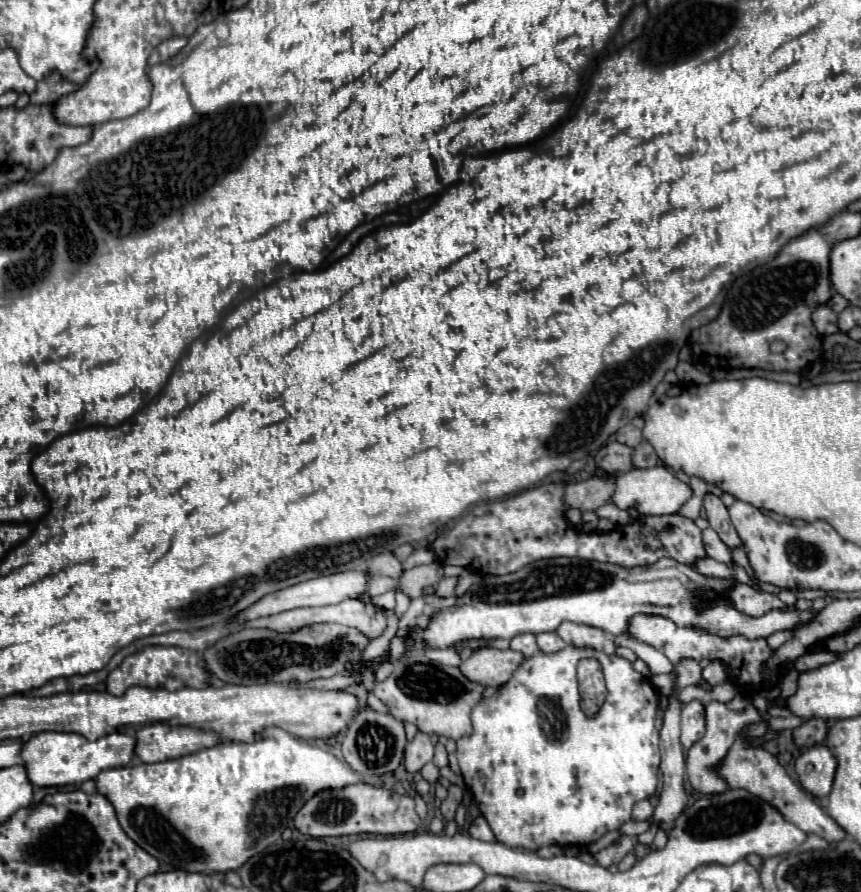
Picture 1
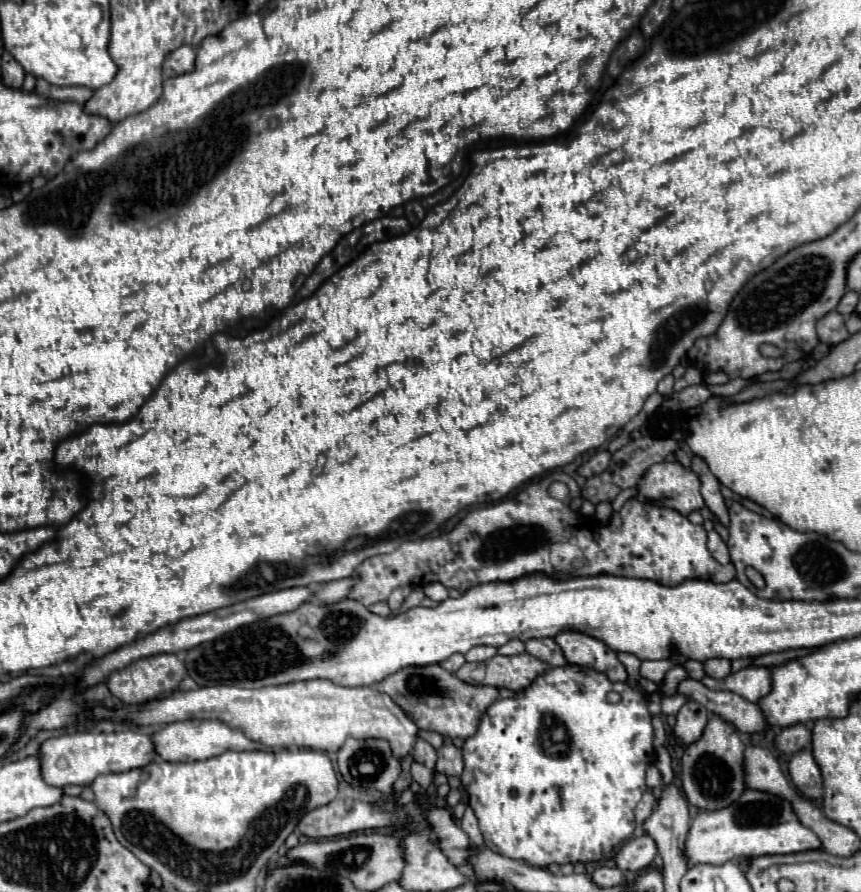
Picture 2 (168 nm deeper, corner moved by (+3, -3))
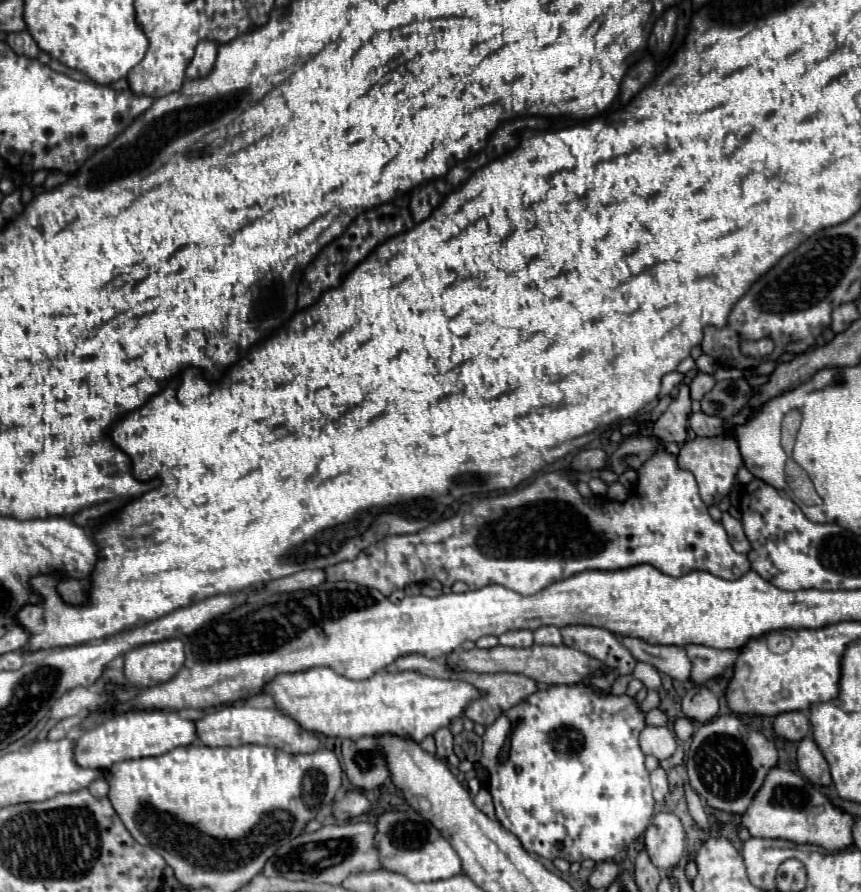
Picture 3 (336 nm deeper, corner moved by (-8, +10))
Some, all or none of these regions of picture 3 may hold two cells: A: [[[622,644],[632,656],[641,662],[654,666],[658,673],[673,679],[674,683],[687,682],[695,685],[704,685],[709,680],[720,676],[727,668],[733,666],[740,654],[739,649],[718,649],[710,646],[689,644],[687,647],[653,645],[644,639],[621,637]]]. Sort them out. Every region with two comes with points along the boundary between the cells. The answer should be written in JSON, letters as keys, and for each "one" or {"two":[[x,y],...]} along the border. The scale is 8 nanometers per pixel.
{"A":{"two":[[685,647],[684,652],[692,666],[689,676],[690,682]]}}

